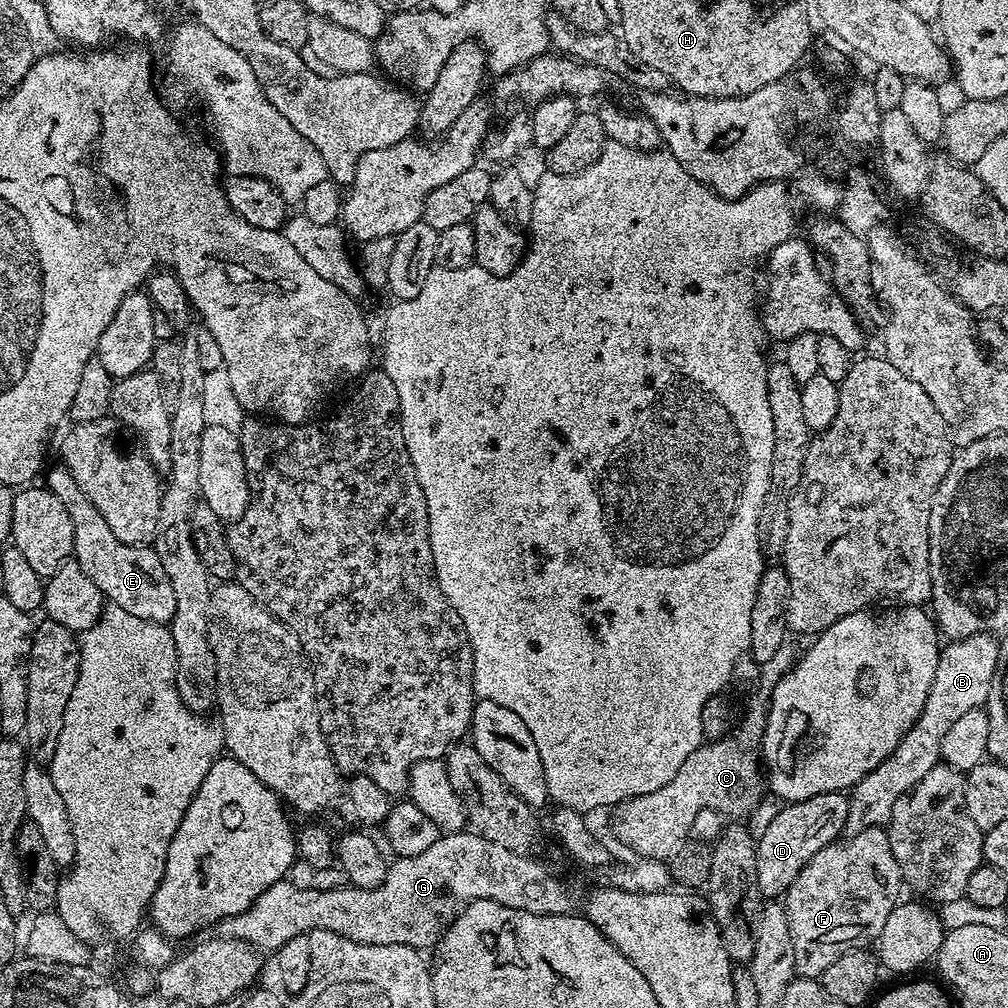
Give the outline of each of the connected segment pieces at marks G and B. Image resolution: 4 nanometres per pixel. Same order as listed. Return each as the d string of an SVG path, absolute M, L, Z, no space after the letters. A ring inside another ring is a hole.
M446 832L441 834L427 850L417 856L401 856L388 865L386 878L377 888L341 886L330 890L302 890L286 878L274 882L242 914L223 921L223 935L234 940L244 940L264 954L275 953L290 938L303 936L314 930L330 930L354 942L374 946L410 946L417 950L435 949L446 925L466 904L476 900L493 900L514 910L526 910L543 916L566 916L573 911L572 896L568 888L544 864L532 860L531 855L519 856L506 846L498 846L476 832Z
M991 634L967 636L943 645L938 658L938 670L934 670L934 682L930 682L930 692L926 694L926 706L922 714L906 730L898 746L866 778L858 781L848 796L848 817L844 832L848 836L857 836L867 828L887 825L892 819L892 808L915 784L922 782L926 770L941 763L940 750L942 738L946 738L950 726L966 714L966 710L984 708L994 682L998 666L1000 646L997 637Z

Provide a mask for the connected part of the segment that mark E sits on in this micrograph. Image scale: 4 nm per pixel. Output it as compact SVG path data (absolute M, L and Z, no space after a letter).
M63 466L49 467L46 487L52 491L54 498L66 506L66 514L70 514L70 522L74 526L74 542L72 543L72 556L98 586L98 590L111 603L122 606L126 614L134 614L134 618L142 618L146 622L171 625L174 618L174 586L170 586L170 578L166 570L162 570L162 562L158 558L155 547L142 544L127 544L114 538L114 530L106 526L106 518L94 510L94 502L82 494L78 482L70 474L70 470Z

